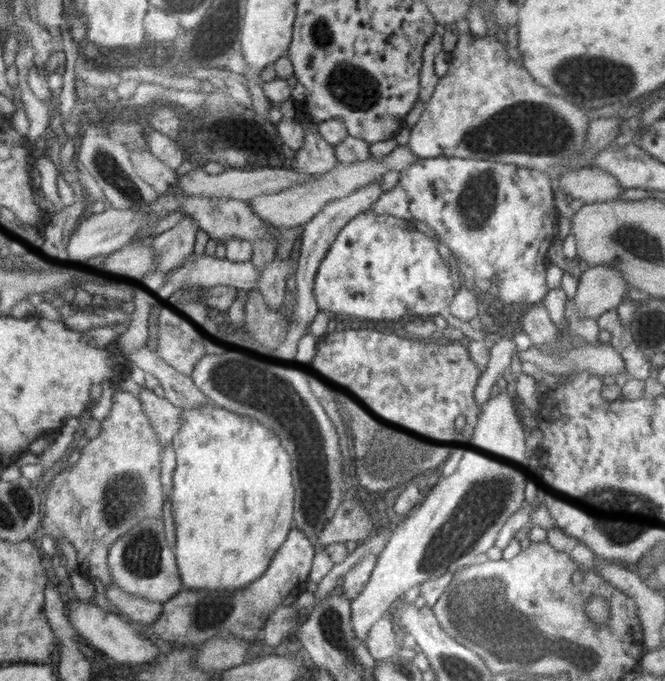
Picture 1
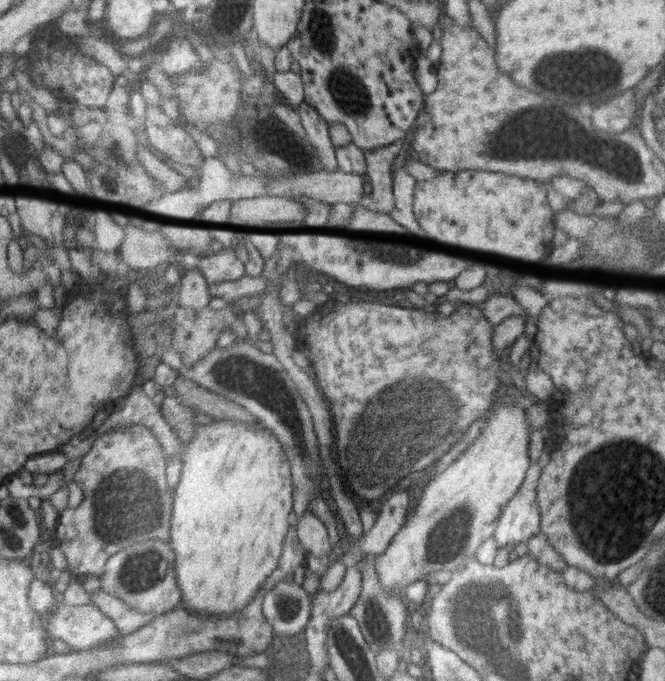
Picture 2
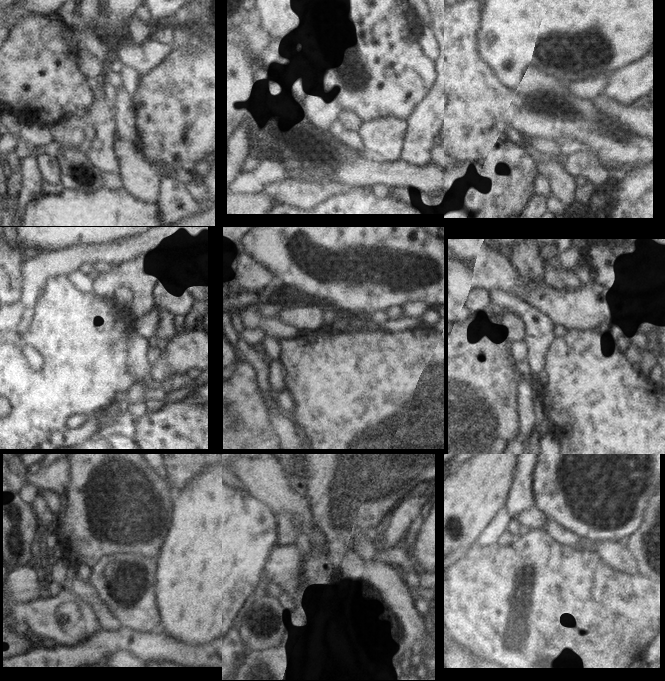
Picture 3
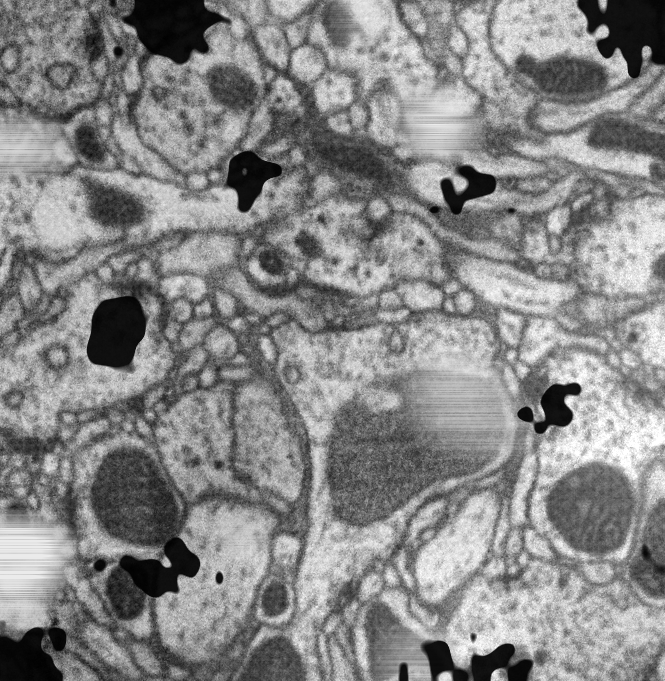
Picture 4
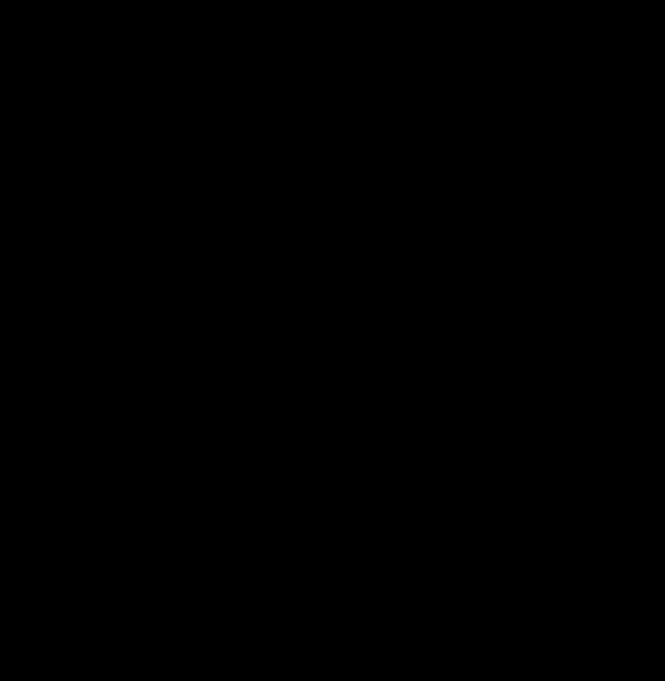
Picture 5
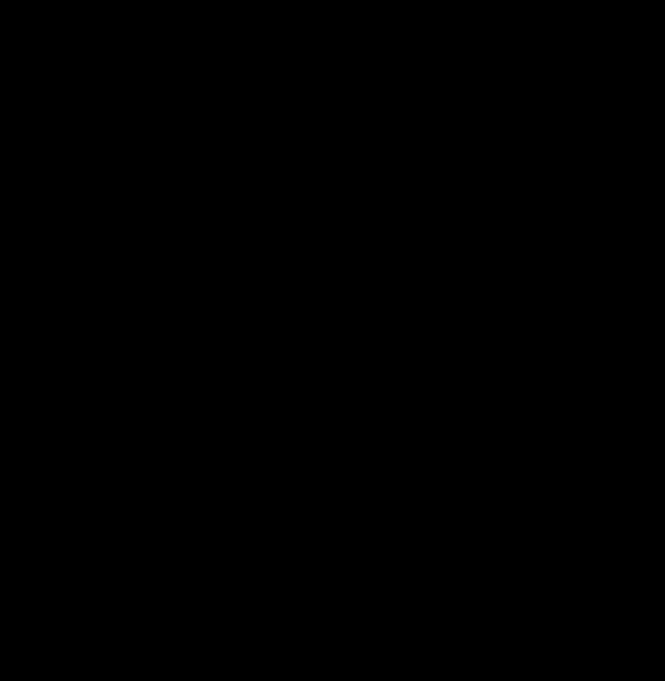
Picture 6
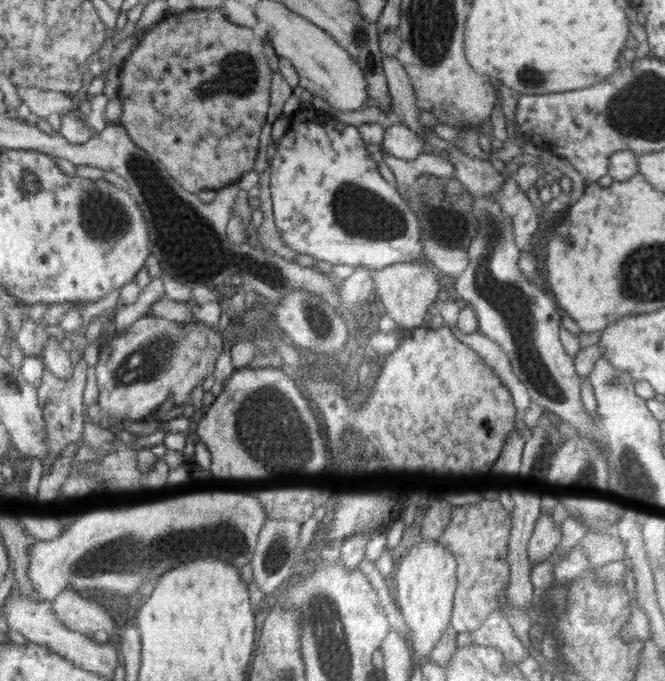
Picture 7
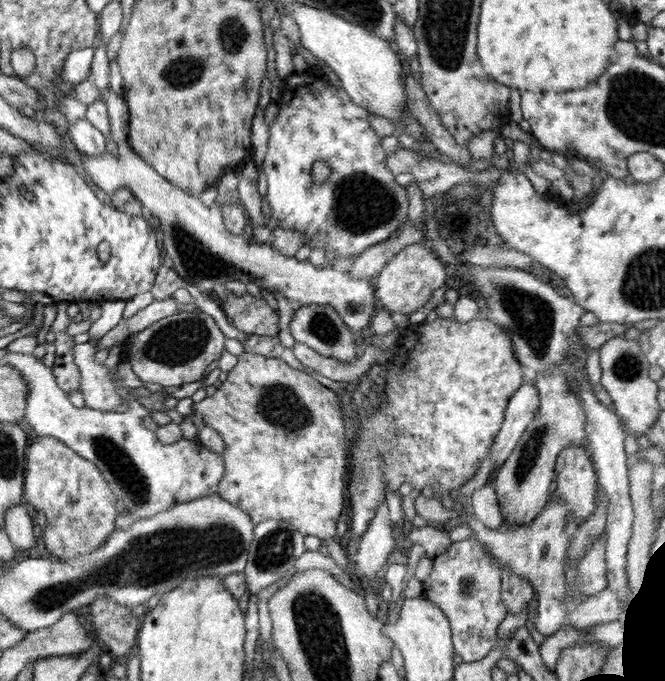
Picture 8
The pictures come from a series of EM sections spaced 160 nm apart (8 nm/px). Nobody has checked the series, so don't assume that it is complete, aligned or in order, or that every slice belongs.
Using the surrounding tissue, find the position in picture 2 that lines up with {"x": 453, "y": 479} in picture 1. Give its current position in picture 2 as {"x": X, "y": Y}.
{"x": 440, "y": 474}

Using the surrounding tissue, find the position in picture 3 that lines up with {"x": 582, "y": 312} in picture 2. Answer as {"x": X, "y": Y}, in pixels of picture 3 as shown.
{"x": 583, "y": 335}

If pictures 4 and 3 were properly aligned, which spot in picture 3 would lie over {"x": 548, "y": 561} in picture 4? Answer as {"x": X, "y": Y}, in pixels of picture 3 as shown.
{"x": 549, "y": 534}

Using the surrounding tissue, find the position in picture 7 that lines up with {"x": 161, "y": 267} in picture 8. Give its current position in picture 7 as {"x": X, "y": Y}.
{"x": 147, "y": 255}

